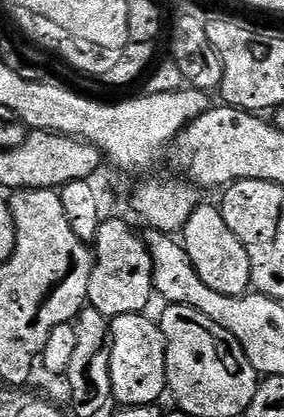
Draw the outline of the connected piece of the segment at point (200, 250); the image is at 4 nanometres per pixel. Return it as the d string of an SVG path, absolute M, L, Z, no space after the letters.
M199 205L195 213L191 213L183 232L183 246L187 257L191 257L191 265L195 265L195 273L199 273L215 293L244 295L250 290L251 261L247 249L243 249L243 241L227 229L227 221L223 221L216 206Z

